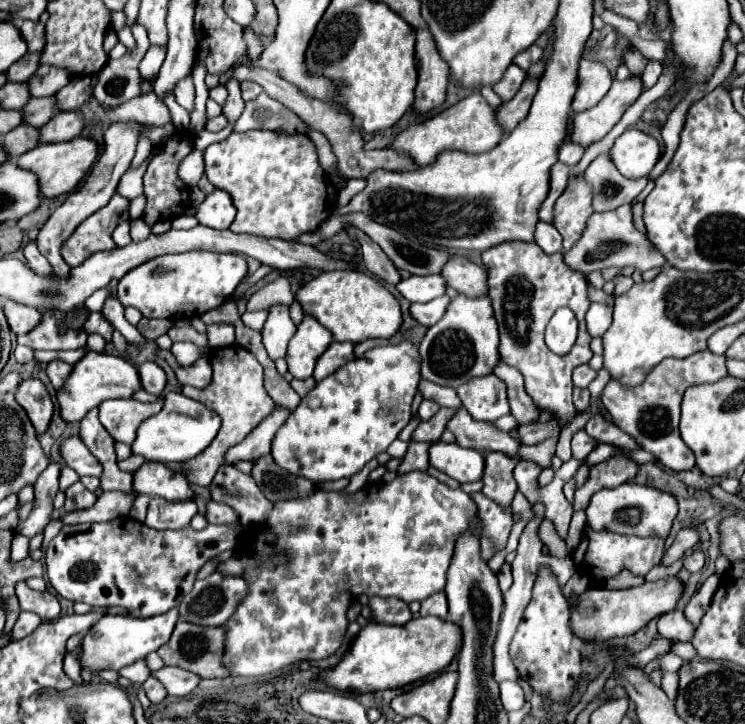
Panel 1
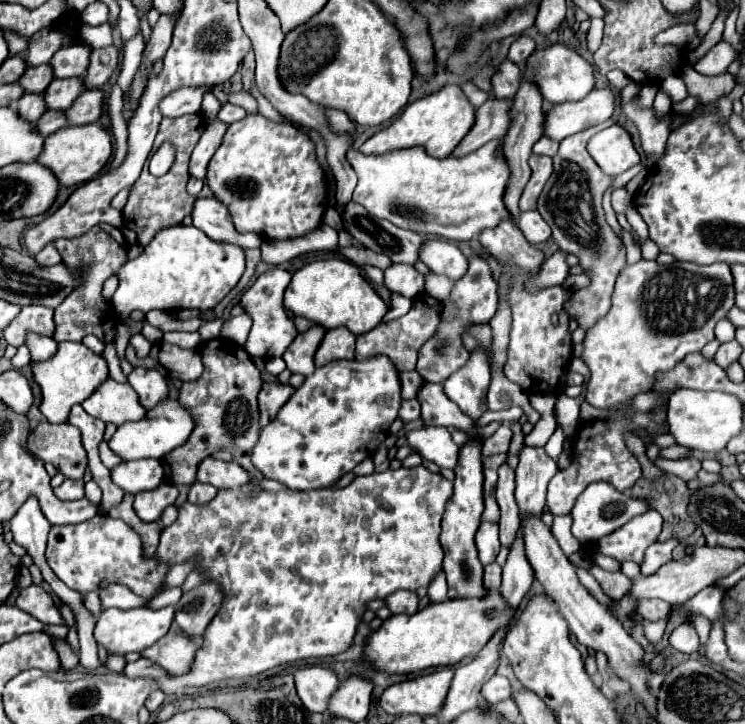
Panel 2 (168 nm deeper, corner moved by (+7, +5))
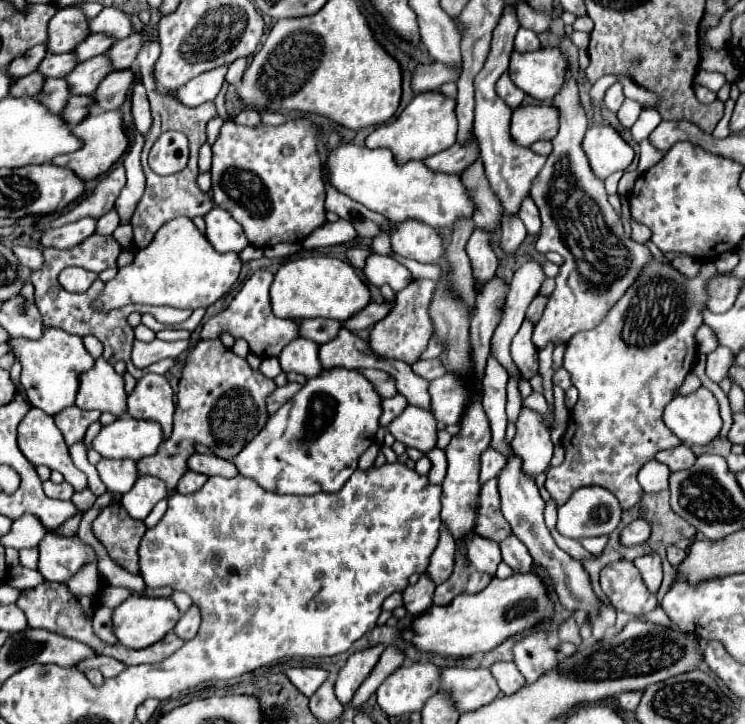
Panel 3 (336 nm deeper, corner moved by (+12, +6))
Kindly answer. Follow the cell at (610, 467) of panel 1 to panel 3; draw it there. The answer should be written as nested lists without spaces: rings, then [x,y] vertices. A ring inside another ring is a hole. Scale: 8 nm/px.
[[[652,260],[636,284],[628,288],[628,292],[616,302],[616,306],[608,312],[600,326],[592,330],[578,332],[568,344],[564,352],[564,368],[570,372],[572,384],[578,390],[578,402],[572,408],[568,432],[562,438],[562,448],[566,450],[566,458],[558,468],[546,470],[546,490],[560,504],[564,504],[576,488],[582,486],[602,486],[610,490],[622,510],[634,508],[644,494],[636,474],[638,470],[654,460],[656,452],[676,448],[682,444],[668,432],[668,426],[662,420],[664,406],[678,394],[680,384],[690,374],[696,360],[696,340],[694,334],[702,320],[702,306],[706,306],[706,282],[716,274],[712,262],[704,262],[702,270],[696,278],[686,278],[670,264],[658,264]]]

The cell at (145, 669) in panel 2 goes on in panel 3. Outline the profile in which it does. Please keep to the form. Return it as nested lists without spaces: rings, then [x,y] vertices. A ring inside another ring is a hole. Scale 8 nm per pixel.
[[[94,656],[94,658],[88,658],[88,660],[80,660],[80,664],[76,664],[78,670],[82,672],[88,672],[92,668],[100,670],[104,678],[112,678],[116,674],[120,674],[126,666],[122,662],[118,662],[116,658],[108,658],[108,656]]]

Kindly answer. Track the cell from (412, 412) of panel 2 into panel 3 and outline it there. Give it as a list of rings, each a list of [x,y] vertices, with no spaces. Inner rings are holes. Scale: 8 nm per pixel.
[[[394,396],[394,398],[388,398],[388,400],[382,400],[382,416],[380,416],[380,426],[386,428],[404,408],[408,406],[406,398],[404,396]]]

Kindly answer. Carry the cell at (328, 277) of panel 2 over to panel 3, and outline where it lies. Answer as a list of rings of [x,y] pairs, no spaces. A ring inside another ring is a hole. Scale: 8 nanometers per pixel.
[[[308,256],[282,264],[274,274],[274,282],[270,288],[270,304],[272,312],[278,318],[334,318],[348,320],[358,310],[362,310],[370,302],[370,292],[366,284],[358,278],[354,268],[348,262],[330,256]]]

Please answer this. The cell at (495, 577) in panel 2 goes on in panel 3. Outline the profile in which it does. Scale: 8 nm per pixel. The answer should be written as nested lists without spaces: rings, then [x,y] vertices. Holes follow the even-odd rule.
[[[474,570],[474,572],[470,574],[470,578],[468,578],[468,584],[466,584],[466,590],[464,590],[464,592],[476,594],[476,592],[480,592],[488,582],[490,582],[490,576],[488,576],[488,574]]]

